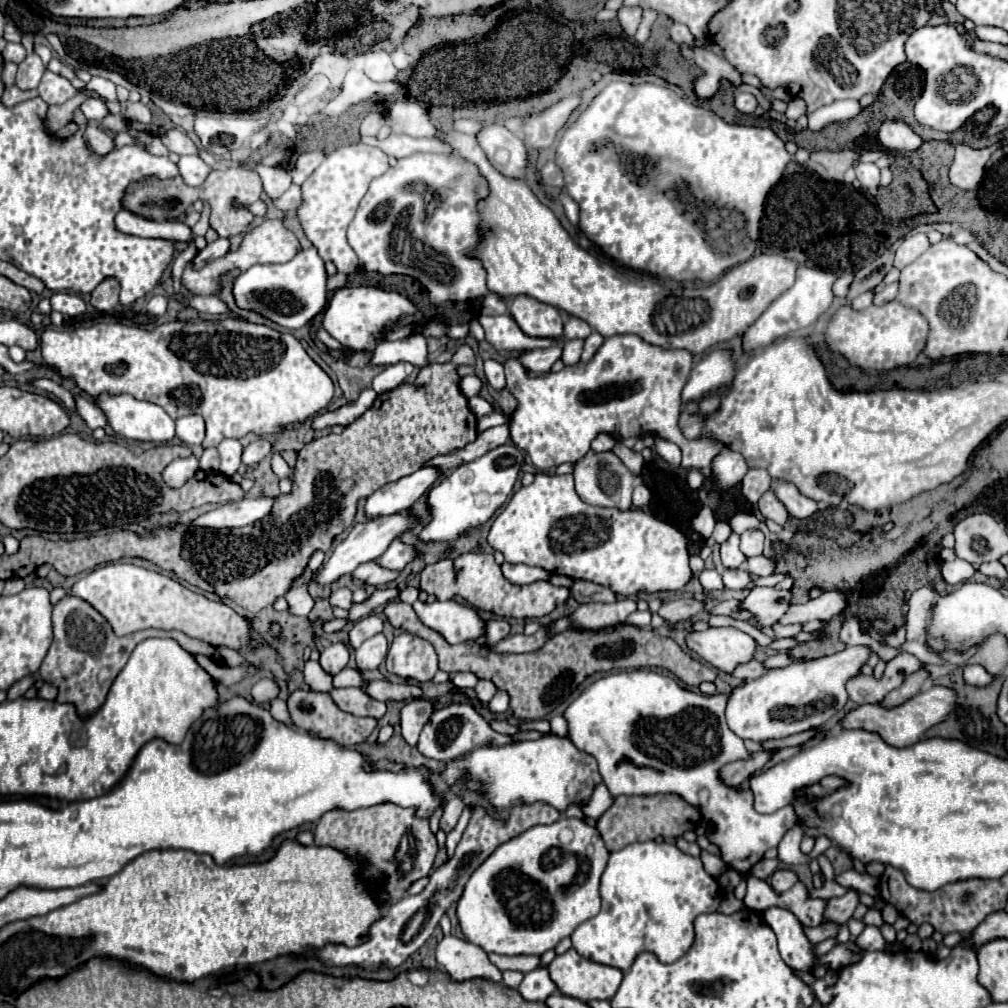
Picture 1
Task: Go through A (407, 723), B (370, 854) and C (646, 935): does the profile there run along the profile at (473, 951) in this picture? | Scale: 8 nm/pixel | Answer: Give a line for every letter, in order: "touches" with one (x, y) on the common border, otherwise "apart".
A: apart
B: apart
C: apart

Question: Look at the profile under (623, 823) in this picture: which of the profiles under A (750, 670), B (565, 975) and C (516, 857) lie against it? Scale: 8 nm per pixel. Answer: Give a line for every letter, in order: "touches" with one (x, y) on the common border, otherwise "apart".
A: apart
B: apart
C: touches (602, 839)

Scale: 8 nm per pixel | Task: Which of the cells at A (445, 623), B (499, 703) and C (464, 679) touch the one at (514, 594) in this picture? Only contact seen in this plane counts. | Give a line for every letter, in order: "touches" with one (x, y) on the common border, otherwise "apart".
A: touches (468, 604)
B: apart
C: apart

